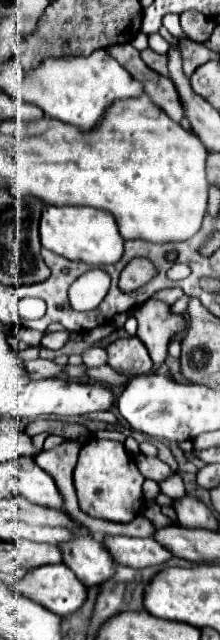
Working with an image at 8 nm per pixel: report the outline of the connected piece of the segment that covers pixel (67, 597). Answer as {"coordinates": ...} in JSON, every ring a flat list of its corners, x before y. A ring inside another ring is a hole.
{"coordinates":[[48,564,26,572,18,580,16,592,42,604,60,618,78,612,88,598,86,586,66,564]]}

